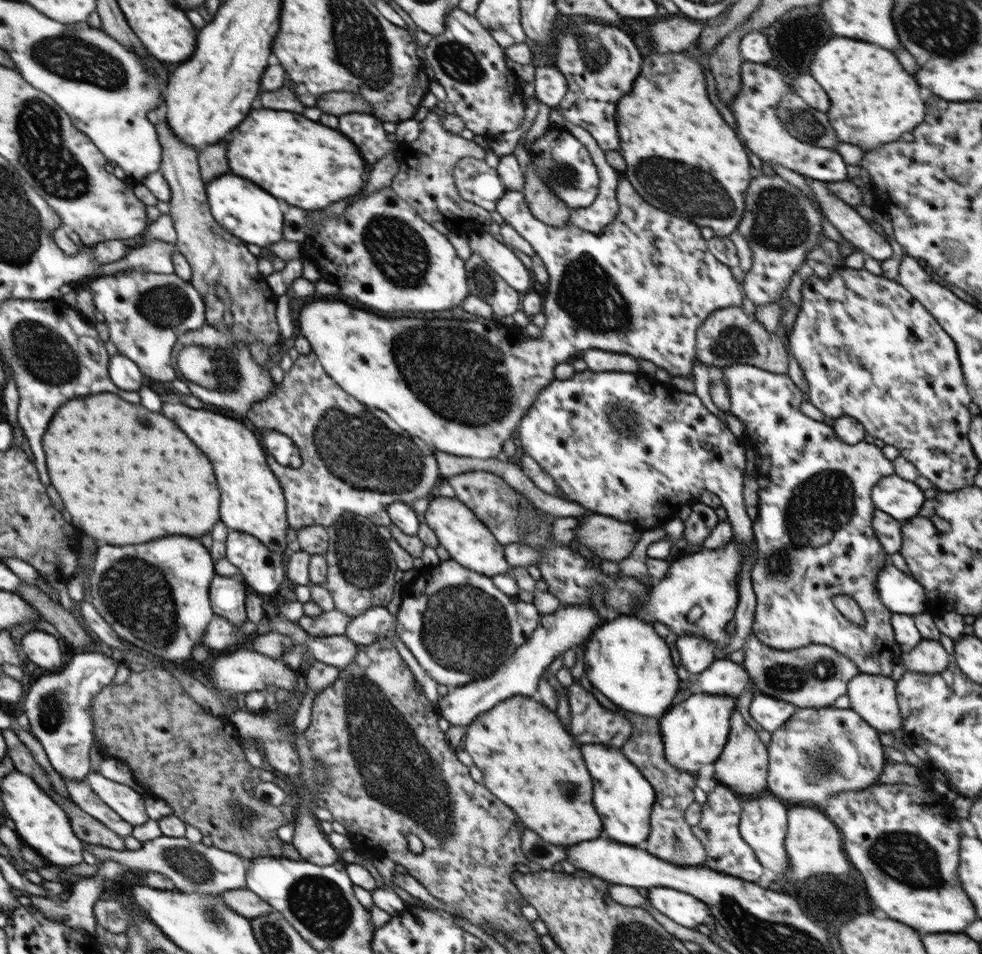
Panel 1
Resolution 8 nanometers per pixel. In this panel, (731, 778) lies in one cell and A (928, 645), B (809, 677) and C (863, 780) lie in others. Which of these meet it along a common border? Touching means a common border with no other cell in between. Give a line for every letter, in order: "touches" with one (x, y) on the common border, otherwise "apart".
A: apart
B: apart
C: touches (767, 768)

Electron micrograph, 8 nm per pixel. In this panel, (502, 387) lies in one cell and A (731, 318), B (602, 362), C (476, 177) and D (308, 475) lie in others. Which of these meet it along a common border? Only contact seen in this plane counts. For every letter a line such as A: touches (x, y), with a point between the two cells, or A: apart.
A: touches (705, 319)
B: touches (610, 352)
C: touches (499, 199)
D: touches (368, 405)

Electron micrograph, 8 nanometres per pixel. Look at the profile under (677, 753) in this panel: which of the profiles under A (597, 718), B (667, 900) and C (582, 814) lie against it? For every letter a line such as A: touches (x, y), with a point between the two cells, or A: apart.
A: apart
B: apart
C: apart

